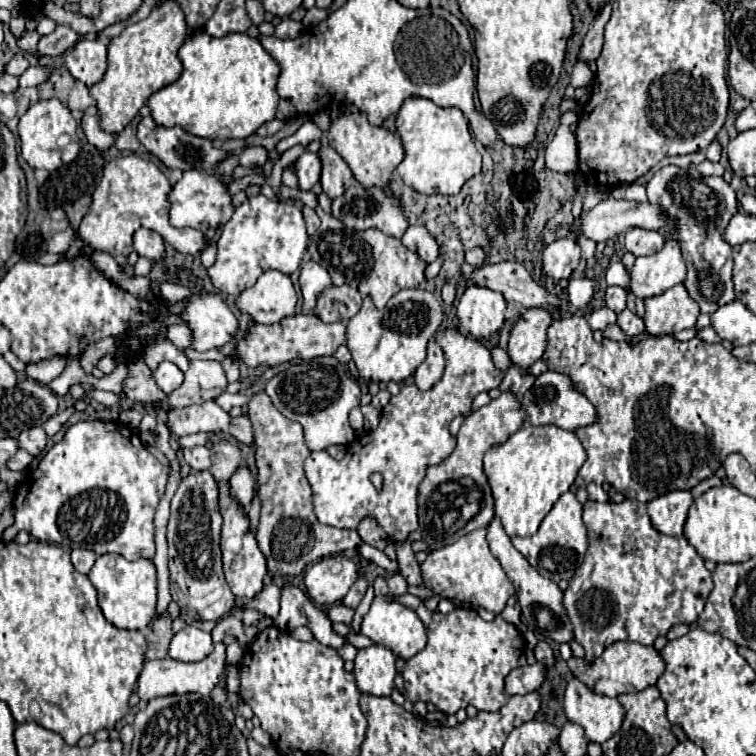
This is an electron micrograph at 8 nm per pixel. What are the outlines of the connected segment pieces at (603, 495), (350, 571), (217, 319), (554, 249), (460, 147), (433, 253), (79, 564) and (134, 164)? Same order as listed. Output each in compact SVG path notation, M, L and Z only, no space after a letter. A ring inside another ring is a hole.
M590 483L586 488L589 499L598 501L598 502L607 502L609 500L609 496L606 491L602 488L601 485L596 483Z
M343 555L325 557L305 571L307 593L321 607L341 603L357 579L357 565Z
M193 293L183 319L193 331L193 349L199 353L219 349L239 333L237 317L217 293Z
M575 237L553 241L543 251L543 271L556 282L569 279L581 261L581 247Z
M411 97L397 113L397 133L405 149L405 159L397 165L397 173L419 193L455 195L465 181L481 171L481 155L459 109L443 109L429 99Z
M413 225L407 229L407 233L403 235L403 245L411 251L415 251L423 261L431 263L437 259L439 255L439 243L437 239L429 233L427 227L423 225Z
M73 549L73 553L71 553L71 563L73 563L75 571L79 571L79 573L89 573L95 559L97 559L97 555L91 553L89 549Z
M125 153L105 165L101 183L93 193L89 211L79 225L79 235L97 251L105 251L113 257L127 257L133 251L133 233L141 227L147 227L151 231L157 231L179 253L197 255L205 249L205 237L201 231L177 229L169 223L169 193L171 183L155 163L141 159L135 153Z

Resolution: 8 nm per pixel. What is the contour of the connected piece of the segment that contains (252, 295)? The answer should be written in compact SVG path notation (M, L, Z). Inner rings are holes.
M265 271L257 283L237 297L237 309L251 317L253 323L279 323L295 313L297 293L289 275Z

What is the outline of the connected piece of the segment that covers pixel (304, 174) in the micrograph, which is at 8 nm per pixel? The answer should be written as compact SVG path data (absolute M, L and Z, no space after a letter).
M303 153L299 157L299 161L295 163L295 171L299 177L299 187L301 191L309 191L315 183L319 183L319 175L321 175L321 161L317 153Z

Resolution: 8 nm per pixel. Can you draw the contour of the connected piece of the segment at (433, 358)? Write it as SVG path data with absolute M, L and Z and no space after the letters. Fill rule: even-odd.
M431 341L427 347L425 363L415 371L415 385L423 391L431 389L431 385L435 385L435 381L439 381L439 377L443 377L443 365L445 365L443 349L439 349L439 345L435 341Z

